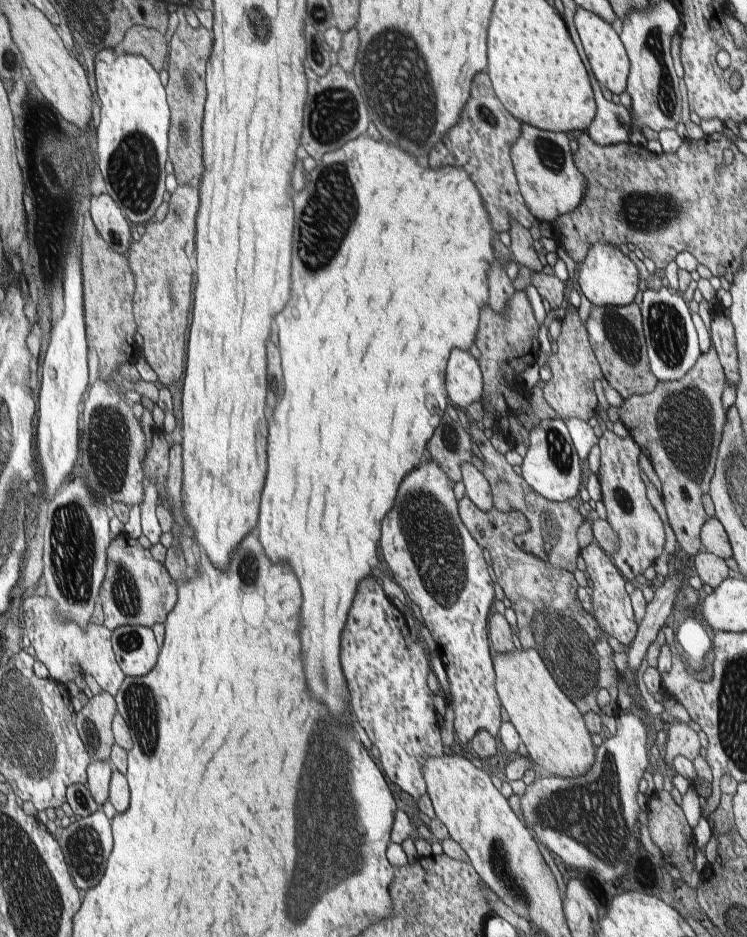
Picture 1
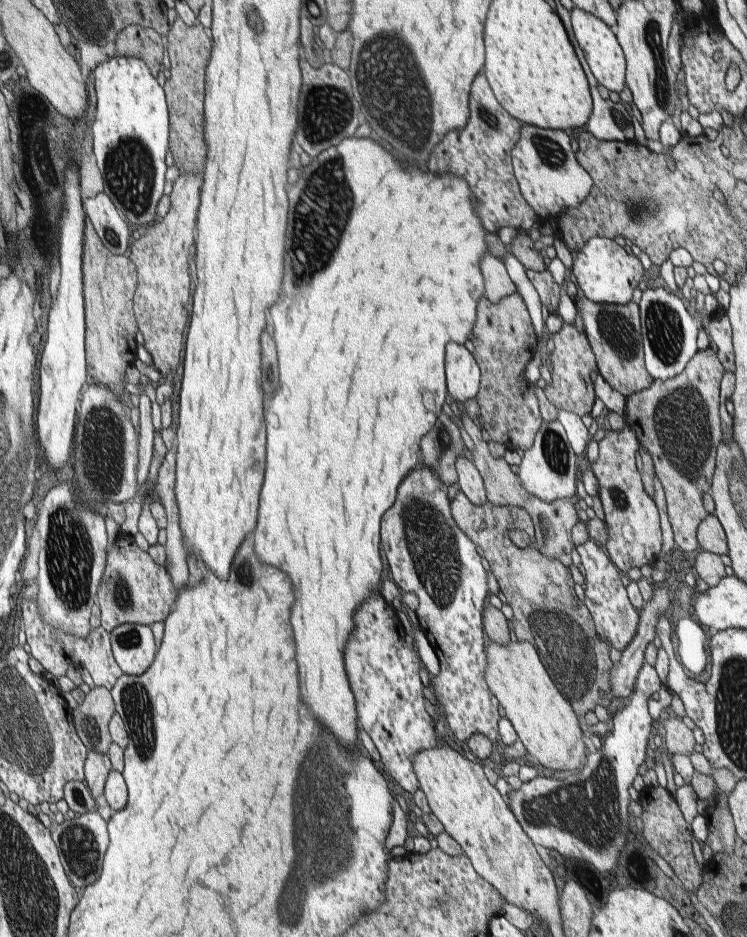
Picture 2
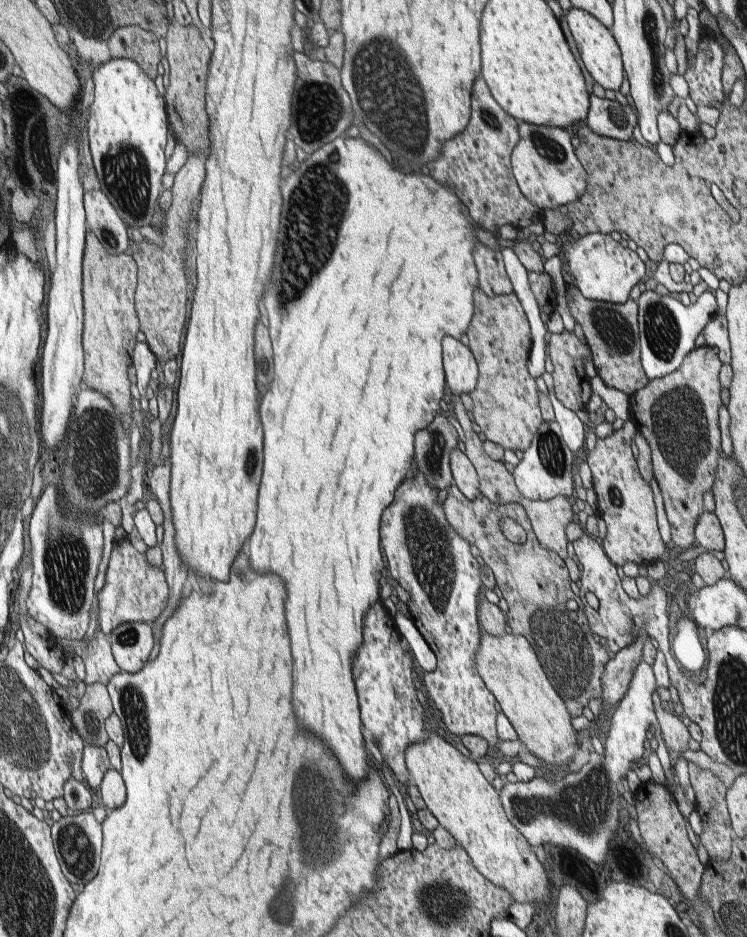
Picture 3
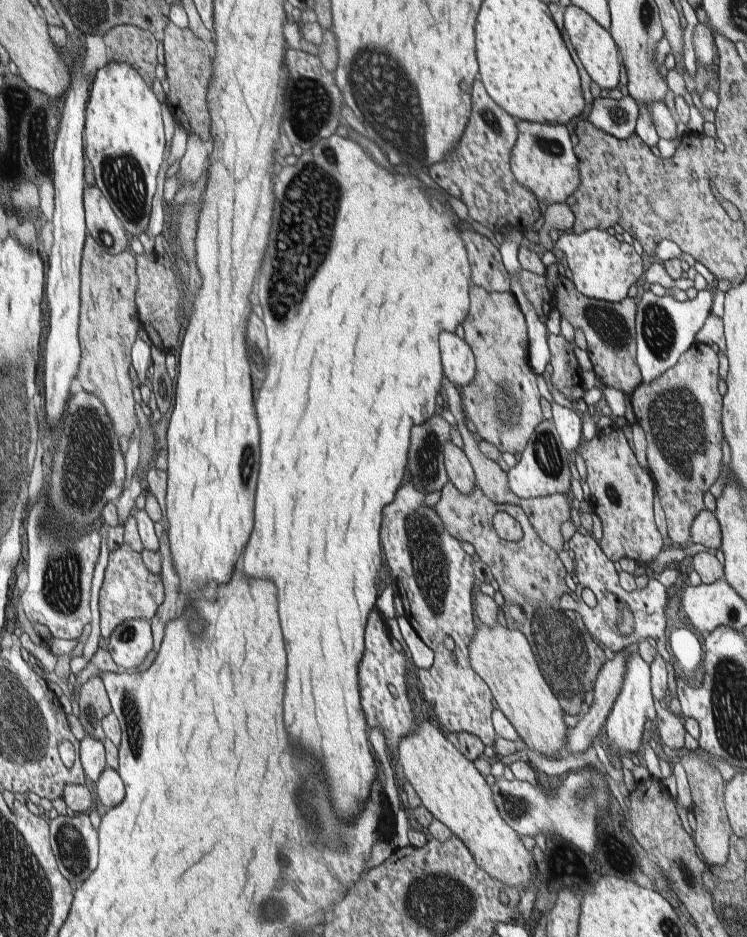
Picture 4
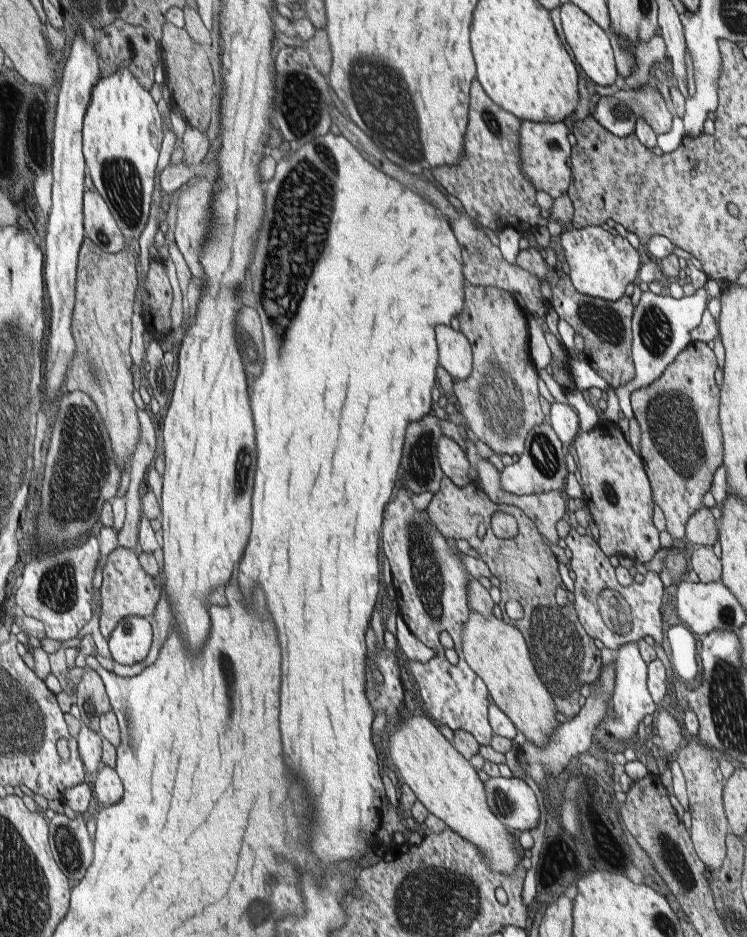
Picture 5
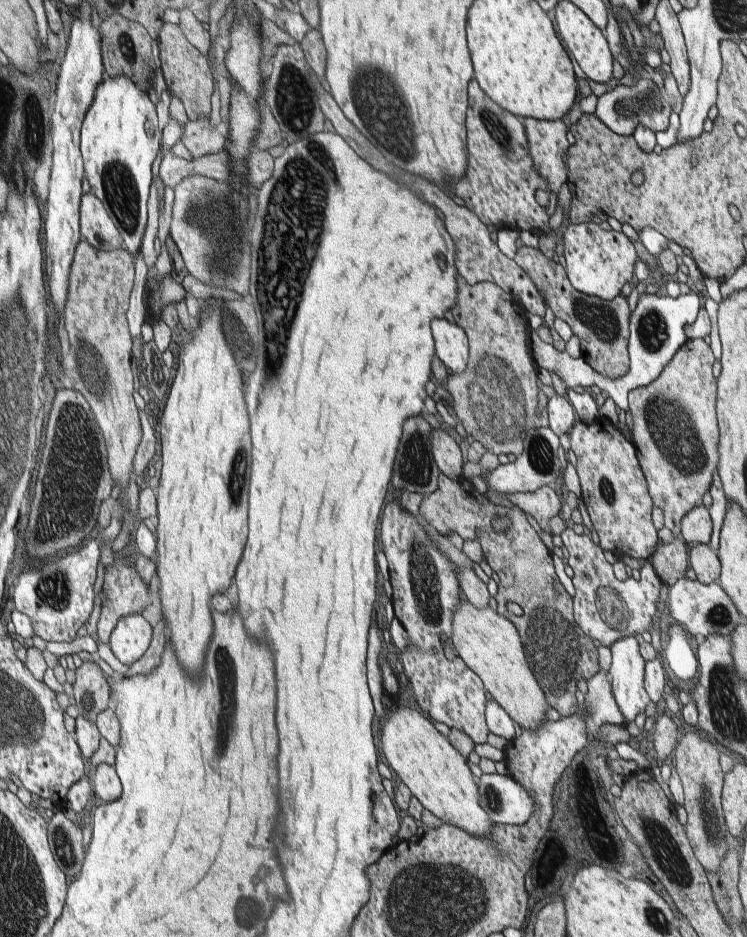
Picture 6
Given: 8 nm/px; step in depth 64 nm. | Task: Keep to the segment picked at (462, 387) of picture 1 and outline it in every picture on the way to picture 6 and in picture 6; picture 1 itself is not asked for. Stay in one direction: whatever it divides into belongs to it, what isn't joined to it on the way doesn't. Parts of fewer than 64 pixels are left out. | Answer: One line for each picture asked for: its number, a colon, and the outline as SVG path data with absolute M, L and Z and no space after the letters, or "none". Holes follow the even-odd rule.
2: M447 344L447 392L449 398L461 406L467 398L477 398L481 370L477 356L469 354L461 344Z
3: M443 338L443 370L447 370L447 386L459 396L461 392L473 392L477 388L479 368L475 354L469 346L463 346L455 338Z
4: M441 332L439 350L441 350L443 376L447 382L455 384L457 388L475 382L475 354L469 342L457 338L451 332Z
5: M435 326L435 340L439 366L443 366L453 380L465 380L473 370L473 344L467 336L449 326Z
6: M441 318L431 320L431 334L437 358L447 366L451 374L463 374L469 362L469 338L465 330Z

